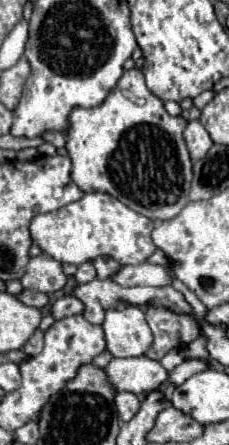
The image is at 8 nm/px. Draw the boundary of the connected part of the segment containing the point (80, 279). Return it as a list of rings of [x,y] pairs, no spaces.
[[[84,262],[84,264],[80,264],[80,266],[78,266],[78,272],[76,272],[74,278],[76,278],[78,284],[86,284],[86,282],[94,280],[94,278],[96,278],[96,270],[94,270],[92,262]]]

